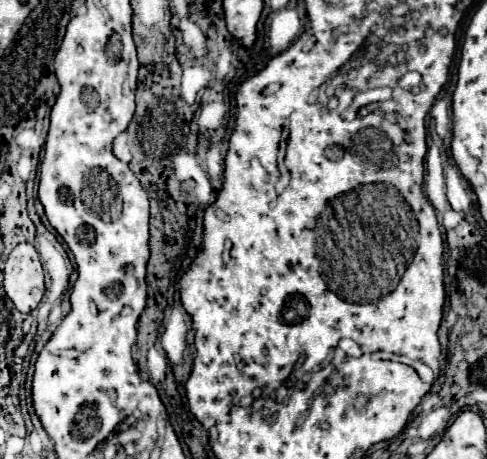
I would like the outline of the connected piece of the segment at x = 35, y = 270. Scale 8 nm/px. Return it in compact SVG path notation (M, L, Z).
M18 244L6 260L4 290L20 312L32 312L44 296L44 272L32 244Z

